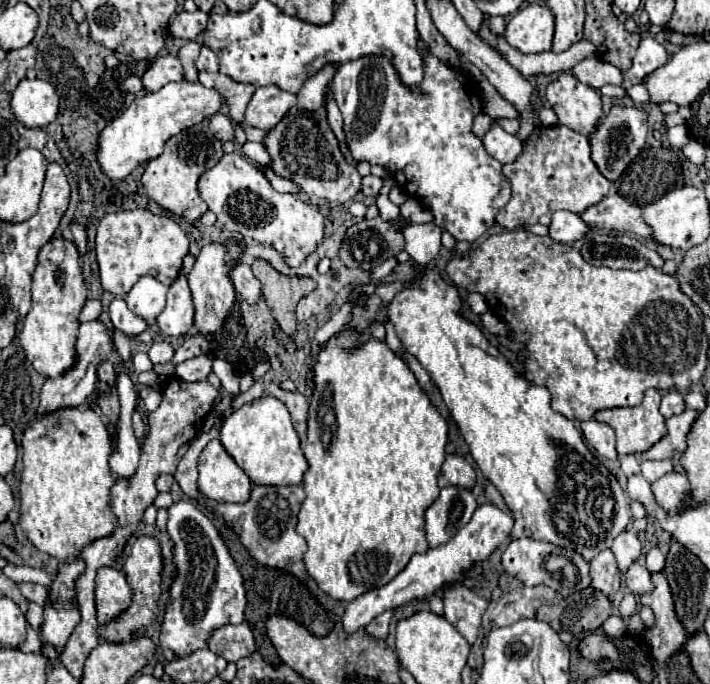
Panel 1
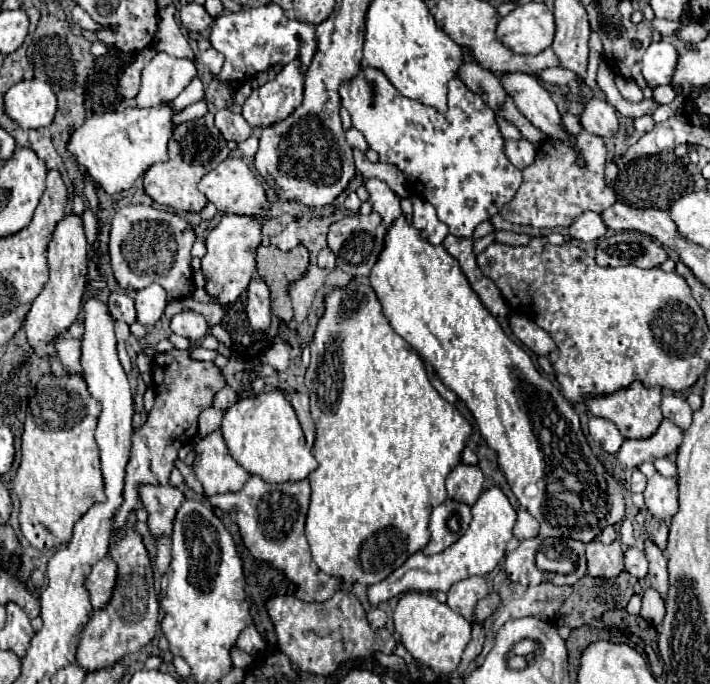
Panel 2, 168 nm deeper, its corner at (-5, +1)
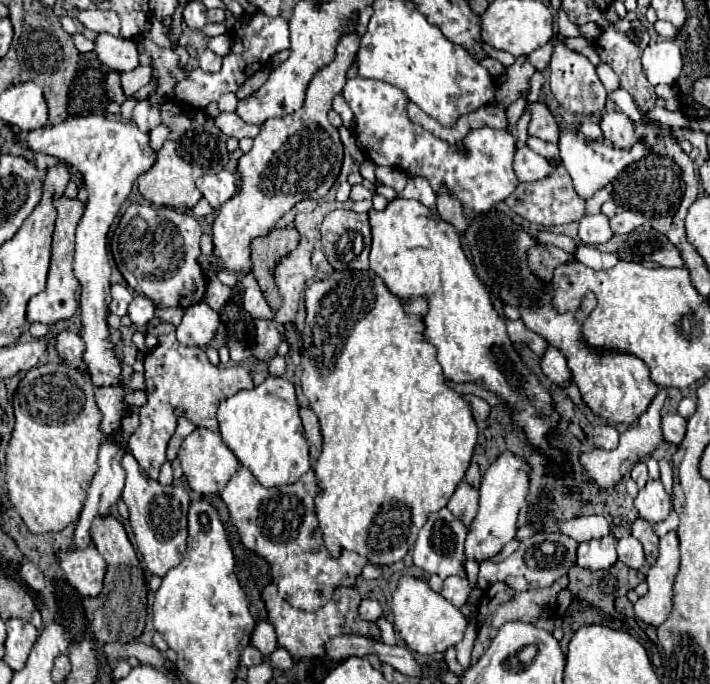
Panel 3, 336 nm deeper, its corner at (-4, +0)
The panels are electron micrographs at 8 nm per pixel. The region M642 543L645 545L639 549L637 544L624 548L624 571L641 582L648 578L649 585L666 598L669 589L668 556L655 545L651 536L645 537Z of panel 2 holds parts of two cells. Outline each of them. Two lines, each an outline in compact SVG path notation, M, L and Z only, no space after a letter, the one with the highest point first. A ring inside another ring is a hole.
M651 536L645 537L642 547L648 561L648 583L651 587L659 591L662 598L666 598L669 589L668 581L668 556L664 550L655 545Z
M635 544L624 548L624 571L643 582L648 575L648 561L643 547L639 546L639 549L637 547Z

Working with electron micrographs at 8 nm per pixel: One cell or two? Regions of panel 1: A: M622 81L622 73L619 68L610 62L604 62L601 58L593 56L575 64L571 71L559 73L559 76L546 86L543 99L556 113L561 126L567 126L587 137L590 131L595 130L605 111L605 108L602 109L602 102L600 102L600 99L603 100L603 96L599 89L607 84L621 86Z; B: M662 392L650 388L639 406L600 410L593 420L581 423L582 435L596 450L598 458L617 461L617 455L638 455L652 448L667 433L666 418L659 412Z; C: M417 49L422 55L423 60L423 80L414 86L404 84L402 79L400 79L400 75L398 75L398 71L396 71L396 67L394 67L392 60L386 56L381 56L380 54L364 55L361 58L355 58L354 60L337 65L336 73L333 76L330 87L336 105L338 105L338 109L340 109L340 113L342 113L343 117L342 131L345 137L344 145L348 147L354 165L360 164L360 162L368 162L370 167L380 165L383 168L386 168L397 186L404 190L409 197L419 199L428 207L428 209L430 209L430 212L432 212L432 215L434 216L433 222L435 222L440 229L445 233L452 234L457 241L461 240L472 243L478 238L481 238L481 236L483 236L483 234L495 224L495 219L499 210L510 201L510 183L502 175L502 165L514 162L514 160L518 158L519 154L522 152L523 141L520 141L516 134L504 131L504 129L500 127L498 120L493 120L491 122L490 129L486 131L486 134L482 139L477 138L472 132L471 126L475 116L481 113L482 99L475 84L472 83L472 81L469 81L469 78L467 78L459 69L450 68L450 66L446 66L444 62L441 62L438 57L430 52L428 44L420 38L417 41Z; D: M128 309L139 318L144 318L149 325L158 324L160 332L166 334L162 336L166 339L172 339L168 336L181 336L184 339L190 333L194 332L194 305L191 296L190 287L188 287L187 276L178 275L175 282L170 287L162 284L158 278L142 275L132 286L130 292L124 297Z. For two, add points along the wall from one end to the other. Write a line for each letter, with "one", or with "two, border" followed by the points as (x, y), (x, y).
A: two, border (570, 73), (584, 81), (598, 89)
B: two, border (594, 419), (603, 421), (612, 428), (617, 454)
C: two, border (481, 139), (483, 147), (502, 164)
D: two, border (168, 287), (166, 303), (156, 316), (155, 322)

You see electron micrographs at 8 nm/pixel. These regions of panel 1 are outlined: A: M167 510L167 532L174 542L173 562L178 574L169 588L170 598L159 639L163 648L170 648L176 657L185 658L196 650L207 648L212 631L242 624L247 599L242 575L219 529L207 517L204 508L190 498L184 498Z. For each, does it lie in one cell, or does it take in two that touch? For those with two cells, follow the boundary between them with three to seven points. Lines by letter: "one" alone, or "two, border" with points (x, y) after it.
A: one

